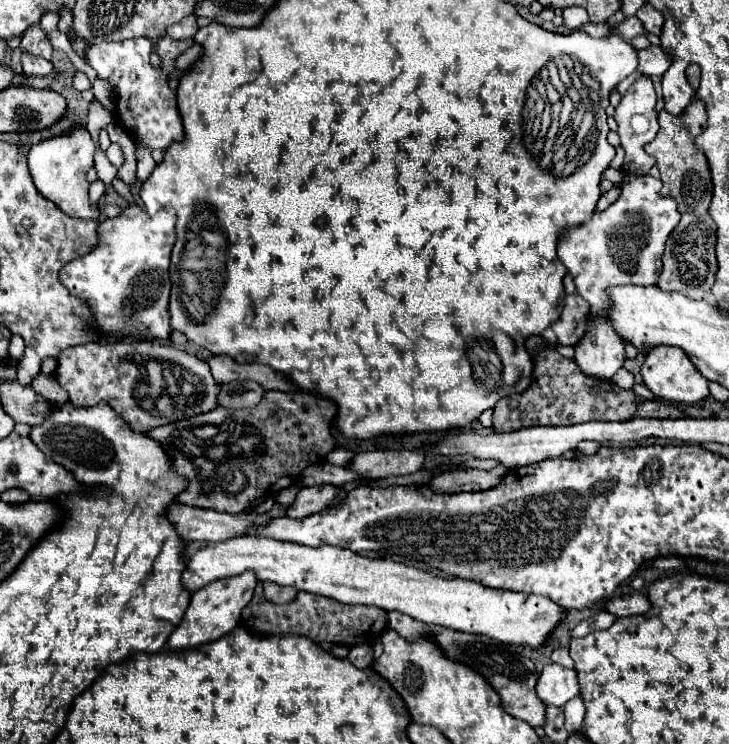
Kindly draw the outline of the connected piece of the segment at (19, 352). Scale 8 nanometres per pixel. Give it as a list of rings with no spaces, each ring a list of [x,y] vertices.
[[[14,335],[12,341],[10,341],[10,359],[14,363],[18,363],[22,355],[24,355],[24,341],[18,335]]]

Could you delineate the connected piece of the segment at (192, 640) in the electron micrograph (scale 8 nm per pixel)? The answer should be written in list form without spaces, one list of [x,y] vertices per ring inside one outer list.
[[[244,571],[242,575],[226,577],[226,579],[220,579],[220,581],[212,581],[204,589],[198,589],[192,595],[190,607],[186,609],[180,625],[170,635],[168,649],[172,649],[172,651],[194,649],[194,647],[198,647],[202,643],[220,639],[224,633],[230,633],[240,621],[240,611],[250,603],[256,585],[258,585],[256,575],[252,571]]]

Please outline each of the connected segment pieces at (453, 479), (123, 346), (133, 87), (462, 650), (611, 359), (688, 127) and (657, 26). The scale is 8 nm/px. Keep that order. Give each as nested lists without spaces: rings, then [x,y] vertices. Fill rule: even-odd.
[[[504,465],[494,467],[492,471],[480,469],[456,469],[444,471],[430,481],[430,487],[438,493],[460,493],[460,491],[484,491],[500,485],[508,469]]]
[[[106,341],[78,345],[60,353],[54,375],[68,391],[72,405],[92,407],[104,401],[112,405],[112,409],[126,423],[130,423],[134,431],[142,433],[166,423],[192,419],[218,407],[220,383],[212,377],[208,363],[172,345],[166,347],[148,341]]]
[[[168,35],[160,37],[156,45],[152,45],[146,37],[128,39],[118,43],[98,43],[92,45],[86,53],[86,61],[96,69],[98,77],[110,81],[118,95],[118,123],[126,127],[144,147],[148,149],[166,149],[172,141],[182,139],[182,119],[176,105],[176,93],[168,87],[166,77],[174,71],[174,61],[180,53],[192,47],[192,39],[176,41]],[[156,51],[162,59],[162,65],[150,67],[150,53]]]
[[[390,611],[388,613],[388,625],[392,629],[396,629],[402,637],[408,637],[408,641],[414,641],[418,639],[420,635],[424,633],[430,633],[434,635],[434,639],[440,643],[440,647],[446,651],[448,657],[452,657],[454,661],[460,661],[460,663],[466,663],[468,667],[472,667],[474,671],[478,671],[480,675],[484,675],[488,679],[488,683],[496,689],[496,693],[500,695],[502,699],[502,705],[504,709],[516,717],[516,719],[522,719],[526,721],[528,725],[532,727],[542,727],[544,725],[544,713],[546,713],[546,705],[538,699],[536,695],[536,681],[538,681],[538,669],[534,665],[532,659],[528,657],[522,657],[518,651],[514,651],[510,645],[504,645],[504,643],[498,643],[498,641],[492,641],[490,637],[484,637],[484,635],[472,635],[472,633],[460,633],[460,631],[454,631],[454,629],[446,629],[446,627],[440,627],[440,625],[426,625],[426,623],[420,623],[404,613],[398,613],[398,611]]]
[[[602,319],[588,321],[586,335],[576,343],[574,361],[582,373],[610,381],[614,373],[624,365],[624,343],[612,331],[612,325]]]
[[[692,99],[688,109],[680,115],[672,115],[668,111],[660,111],[660,131],[652,143],[646,145],[646,153],[656,157],[656,165],[660,169],[662,179],[662,195],[672,197],[678,203],[680,213],[708,213],[712,201],[712,177],[706,155],[696,147],[694,139],[706,129],[706,105],[698,99]]]
[[[646,3],[638,13],[638,19],[644,23],[644,29],[648,33],[654,33],[654,35],[660,35],[662,33],[662,25],[664,25],[664,15],[654,9],[650,3]]]

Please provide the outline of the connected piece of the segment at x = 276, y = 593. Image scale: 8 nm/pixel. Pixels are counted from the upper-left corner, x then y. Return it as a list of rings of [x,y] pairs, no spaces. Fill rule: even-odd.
[[[264,583],[264,595],[270,603],[284,605],[284,603],[292,603],[296,599],[298,591],[292,589],[292,587],[280,587],[280,585],[274,585],[274,583]]]

